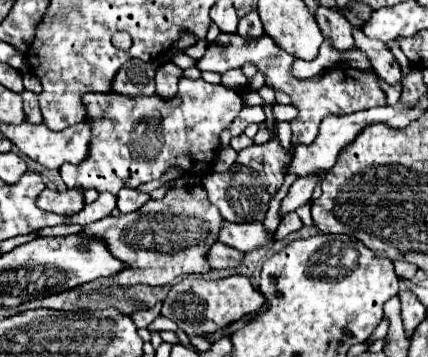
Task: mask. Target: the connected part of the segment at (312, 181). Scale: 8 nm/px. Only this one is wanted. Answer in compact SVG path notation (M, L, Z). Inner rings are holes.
M308 175L306 179L296 179L296 181L292 183L292 187L290 187L290 191L288 191L288 195L284 197L282 207L280 207L280 213L282 213L282 215L286 215L286 213L290 213L290 211L296 211L300 205L304 205L304 203L310 201L312 191L314 191L314 187L316 187L316 183L318 183L316 177L318 177L318 175Z

